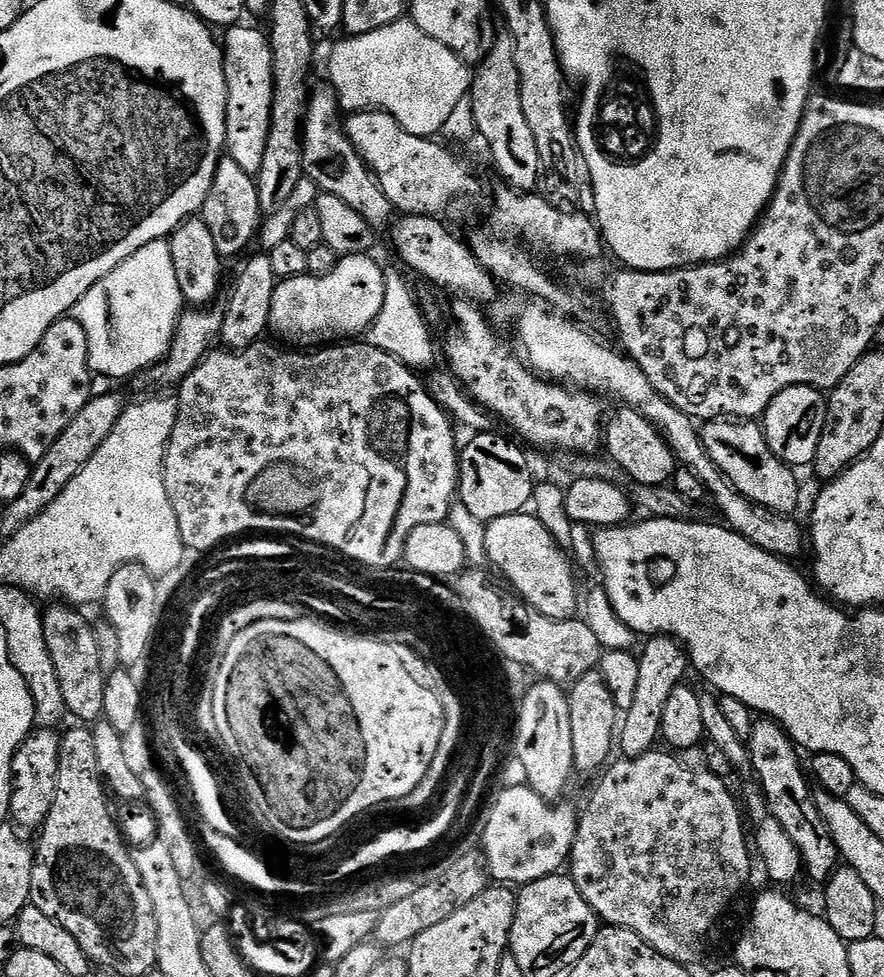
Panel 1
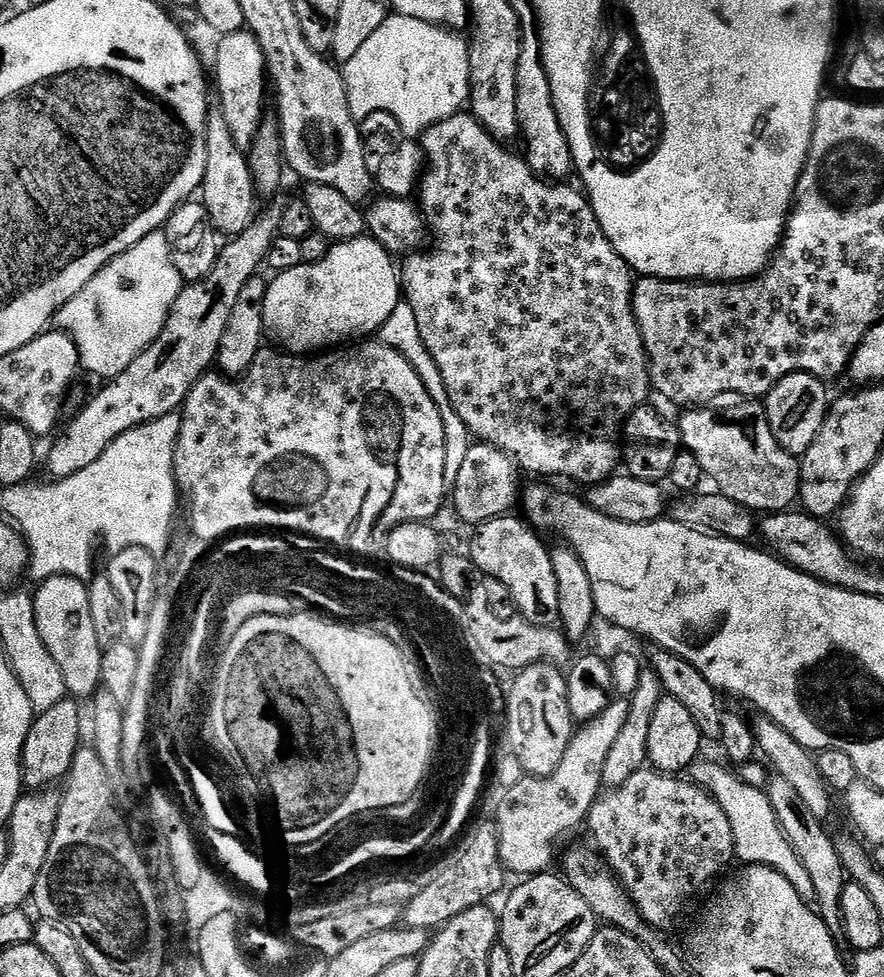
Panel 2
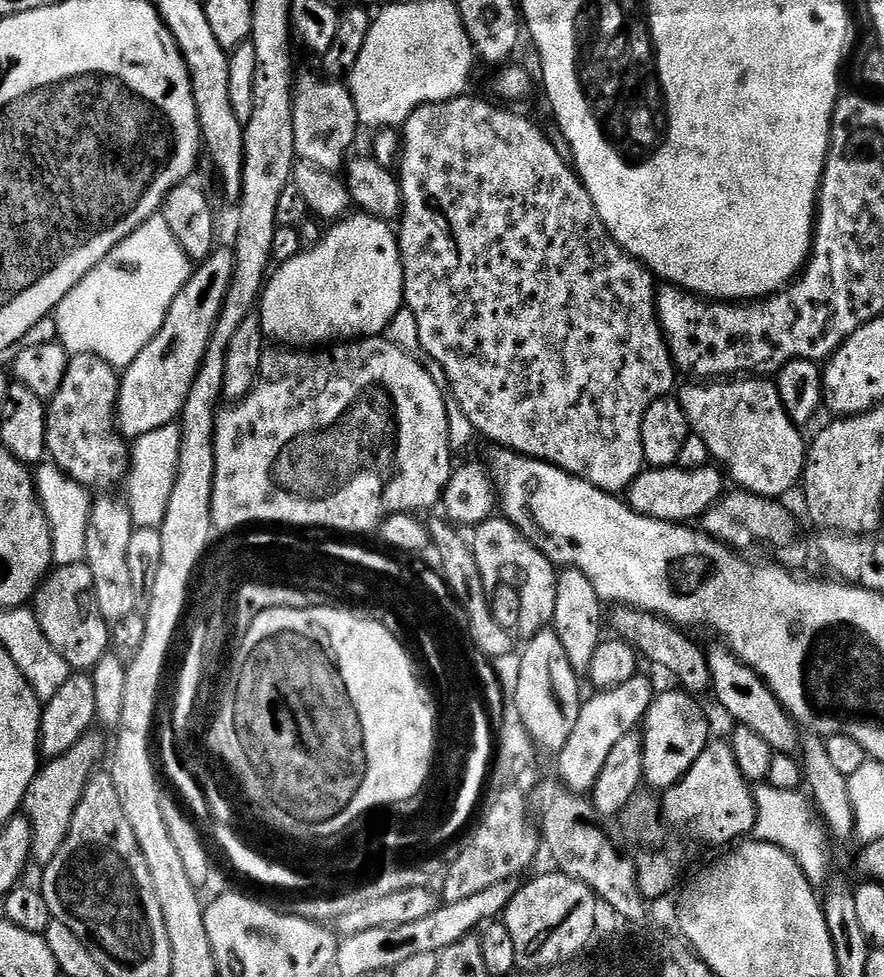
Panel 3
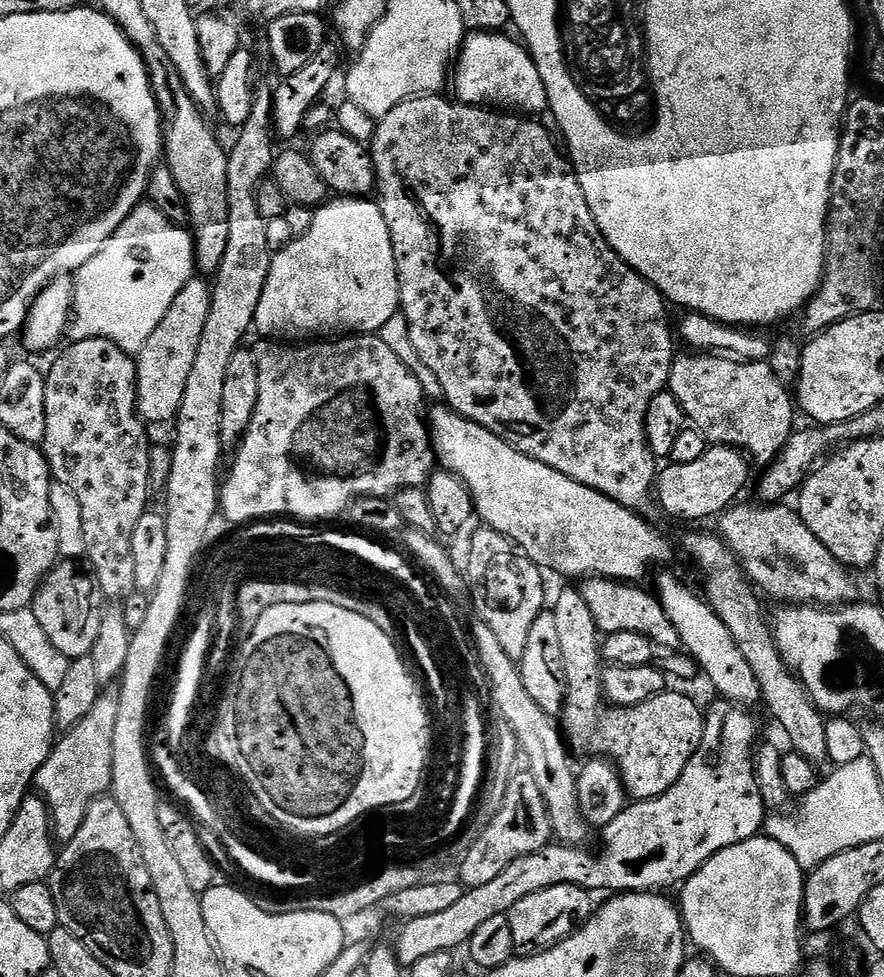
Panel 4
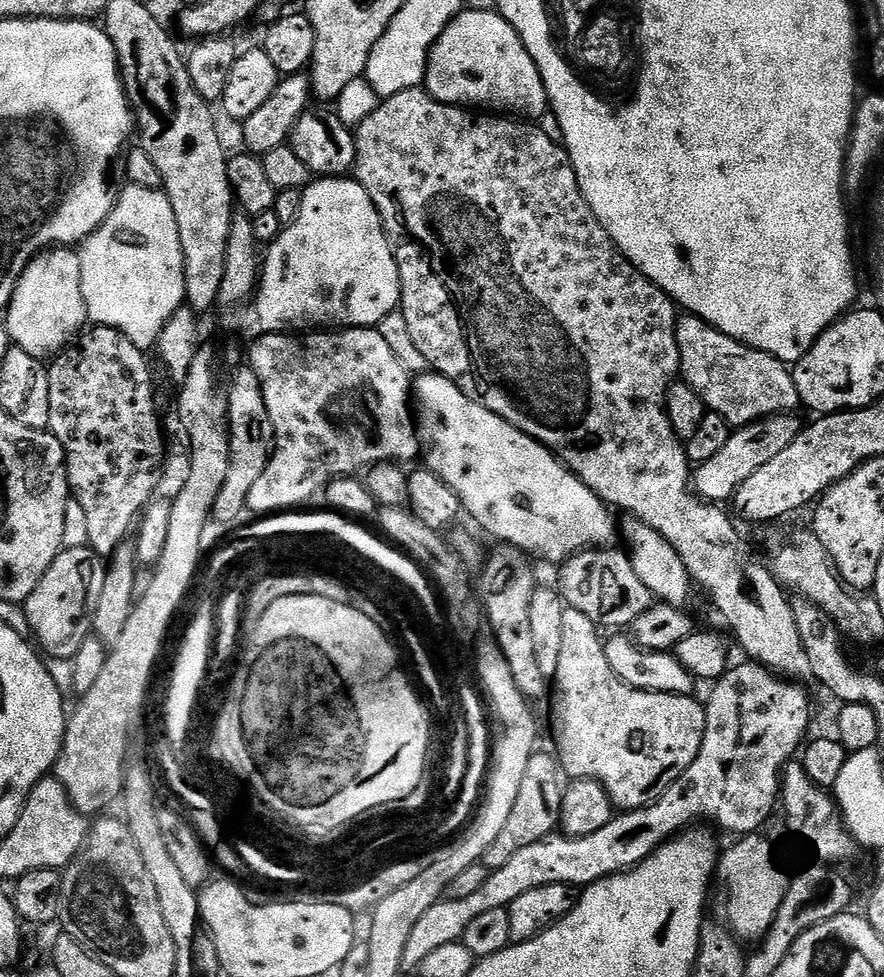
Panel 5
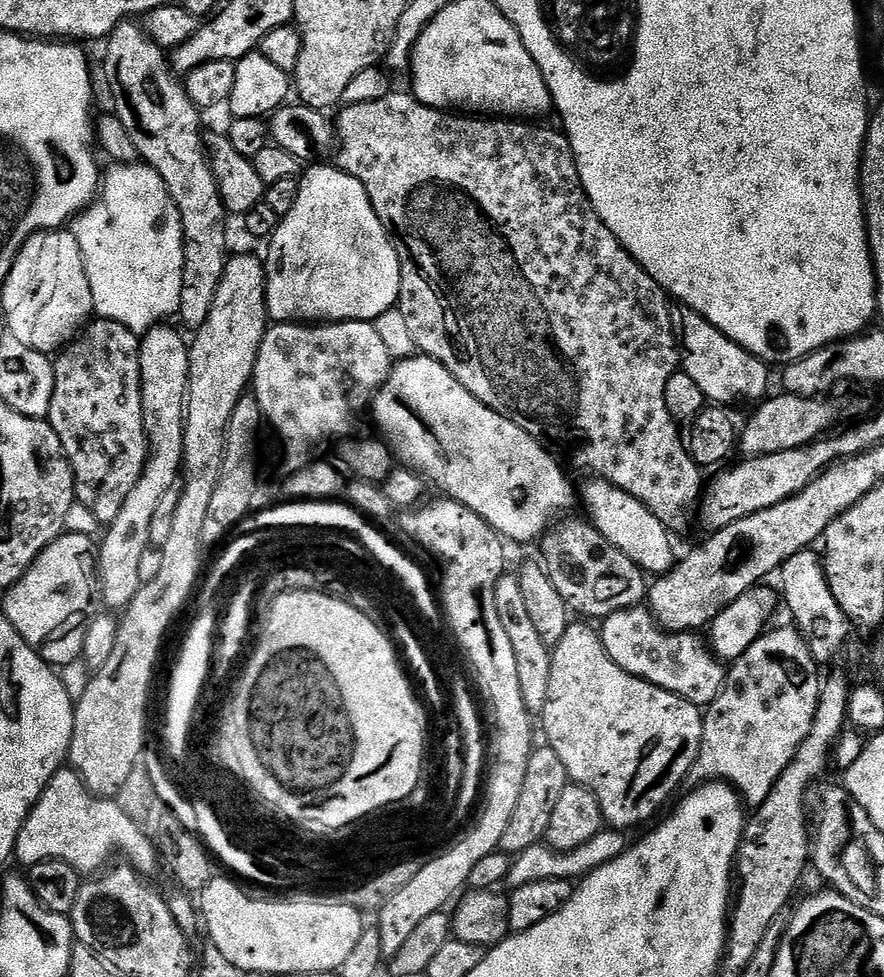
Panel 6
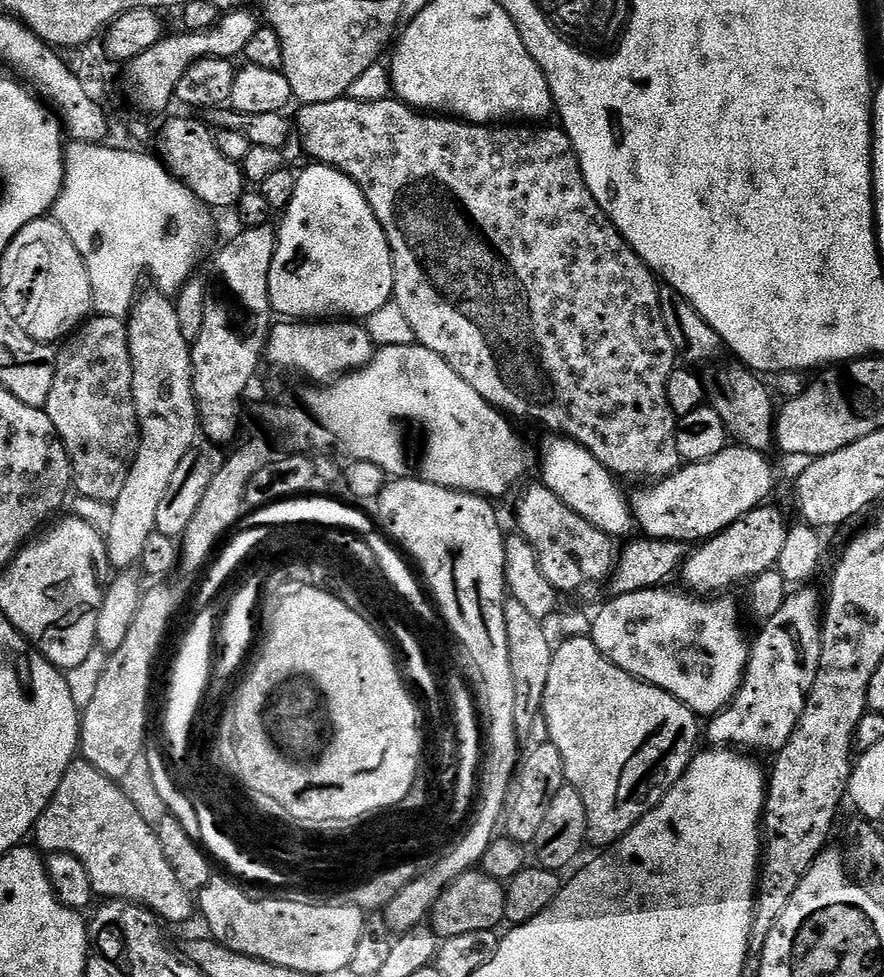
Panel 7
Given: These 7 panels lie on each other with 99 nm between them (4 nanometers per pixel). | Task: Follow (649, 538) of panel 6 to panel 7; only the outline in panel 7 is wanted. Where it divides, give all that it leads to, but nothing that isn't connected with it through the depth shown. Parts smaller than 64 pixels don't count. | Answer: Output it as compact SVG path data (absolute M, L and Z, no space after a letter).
M559 434L548 439L552 440L545 442L544 453L540 456L540 472L544 475L541 476L544 485L554 494L558 494L558 498L562 498L562 502L566 502L566 506L570 506L574 514L586 518L586 522L608 536L631 537L634 532L632 506L626 492L624 496L620 489L621 481L606 466L602 466L602 462L598 462L598 458L594 458L590 450L586 450L576 441Z

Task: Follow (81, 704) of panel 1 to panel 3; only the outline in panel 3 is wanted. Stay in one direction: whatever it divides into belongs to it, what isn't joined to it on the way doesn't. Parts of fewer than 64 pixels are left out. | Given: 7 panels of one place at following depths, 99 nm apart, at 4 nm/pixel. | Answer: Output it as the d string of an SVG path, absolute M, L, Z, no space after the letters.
M88 563L62 564L49 571L34 597L34 611L38 618L38 626L42 626L42 634L46 634L50 646L54 646L54 650L58 650L58 654L62 654L62 658L72 670L95 668L96 663L106 655L110 648L110 624L96 609L96 600L92 596L92 586L93 578Z

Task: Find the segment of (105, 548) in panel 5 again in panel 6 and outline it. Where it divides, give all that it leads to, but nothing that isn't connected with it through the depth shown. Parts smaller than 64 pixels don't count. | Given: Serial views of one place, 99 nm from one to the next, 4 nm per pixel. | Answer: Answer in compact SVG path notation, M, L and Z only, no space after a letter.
M93 319L55 357L54 398L50 398L46 419L54 434L58 434L68 465L72 467L77 501L90 510L97 525L112 524L148 461L148 435L142 418L140 390L140 336L113 320Z

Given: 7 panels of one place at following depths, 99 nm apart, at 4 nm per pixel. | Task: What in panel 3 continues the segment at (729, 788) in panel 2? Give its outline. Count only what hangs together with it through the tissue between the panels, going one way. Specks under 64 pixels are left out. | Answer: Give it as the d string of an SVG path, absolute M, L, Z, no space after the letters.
M766 782L755 789L754 797L756 799L755 839L764 840L767 844L777 844L782 850L786 850L813 886L823 885L829 879L827 844L830 844L830 837L811 799L803 791L778 790Z

